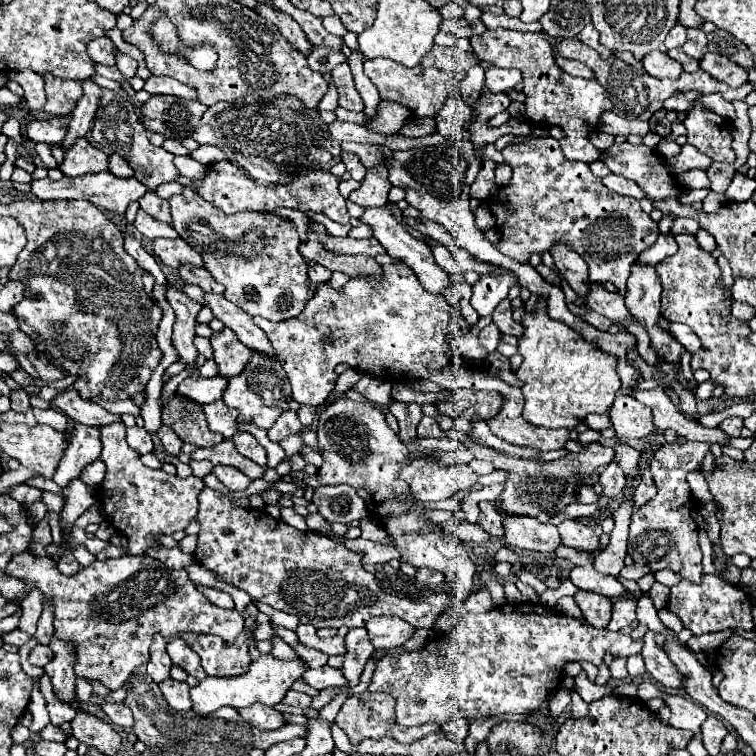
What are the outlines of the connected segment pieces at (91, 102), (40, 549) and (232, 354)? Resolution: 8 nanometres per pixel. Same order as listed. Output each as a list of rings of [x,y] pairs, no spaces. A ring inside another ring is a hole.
[[[86,78],[82,82],[84,86],[84,96],[80,98],[78,106],[72,112],[72,126],[64,138],[64,146],[70,146],[72,142],[76,142],[80,136],[86,136],[90,122],[100,106],[100,98],[102,98],[102,88],[94,82],[94,78]]]
[[[44,516],[36,528],[34,528],[34,534],[32,534],[32,542],[30,542],[30,550],[36,552],[36,556],[46,556],[44,548],[46,544],[52,542],[52,536],[50,536],[50,524],[48,524],[48,516]]]
[[[224,328],[222,332],[212,334],[210,342],[214,348],[214,362],[220,370],[220,376],[232,378],[244,370],[252,352],[236,338],[232,330]]]

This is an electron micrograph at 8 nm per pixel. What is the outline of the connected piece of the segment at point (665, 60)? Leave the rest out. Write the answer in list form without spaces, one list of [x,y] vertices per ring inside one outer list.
[[[654,50],[652,54],[646,54],[644,60],[642,60],[642,66],[654,78],[670,78],[670,80],[676,80],[682,74],[680,62],[672,60],[666,52],[660,52],[660,50]]]

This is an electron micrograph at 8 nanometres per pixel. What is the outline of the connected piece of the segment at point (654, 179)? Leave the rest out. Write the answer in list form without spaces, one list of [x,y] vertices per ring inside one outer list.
[[[612,144],[600,154],[600,160],[610,168],[612,174],[636,182],[650,200],[664,200],[668,196],[678,198],[682,192],[674,176],[668,172],[664,158],[642,144]]]

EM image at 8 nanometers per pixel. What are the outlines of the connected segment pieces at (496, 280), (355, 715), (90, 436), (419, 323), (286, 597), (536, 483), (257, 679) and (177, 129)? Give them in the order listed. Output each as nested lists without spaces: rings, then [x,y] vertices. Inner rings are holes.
[[[496,268],[490,276],[480,276],[480,280],[472,286],[472,308],[480,316],[492,314],[492,310],[508,296],[508,290],[514,284],[518,284],[518,278],[504,268]]]
[[[362,692],[362,694],[350,696],[336,716],[336,726],[340,726],[346,732],[352,744],[362,742],[364,738],[382,738],[382,736],[392,736],[402,744],[410,744],[410,742],[416,742],[418,738],[424,738],[426,734],[440,730],[440,726],[436,724],[424,724],[416,728],[400,726],[394,718],[394,698],[384,692]]]
[[[74,424],[72,444],[64,452],[64,458],[60,460],[60,466],[56,468],[56,474],[52,476],[52,480],[60,488],[66,488],[70,484],[70,480],[78,478],[80,472],[88,464],[92,464],[94,460],[98,460],[100,450],[102,450],[100,428],[88,428],[88,426]]]
[[[398,262],[384,266],[382,278],[354,278],[344,286],[342,292],[322,284],[314,298],[308,300],[306,310],[296,318],[286,322],[268,322],[256,316],[254,322],[266,332],[268,340],[272,340],[272,348],[278,352],[276,358],[290,380],[292,398],[300,404],[324,404],[338,378],[334,372],[336,364],[348,364],[354,370],[358,368],[364,374],[380,376],[392,382],[424,378],[440,384],[446,390],[470,388],[496,392],[504,400],[502,408],[496,418],[486,420],[494,436],[516,446],[534,446],[544,452],[564,448],[570,434],[568,430],[536,428],[524,420],[524,398],[518,388],[508,386],[504,380],[488,374],[478,362],[468,362],[446,354],[446,330],[452,312],[454,306],[442,294],[428,294],[420,286],[416,274]]]
[[[204,486],[200,492],[200,512],[198,512],[198,546],[196,546],[196,562],[208,568],[218,576],[218,580],[236,586],[244,592],[250,594],[252,600],[266,602],[268,606],[294,614],[300,618],[302,624],[312,624],[316,628],[356,628],[356,626],[366,626],[366,622],[374,616],[398,616],[412,624],[414,628],[432,628],[438,614],[446,610],[450,604],[448,592],[438,592],[430,594],[420,600],[410,600],[410,598],[396,598],[386,594],[384,590],[378,588],[376,578],[364,570],[362,566],[362,556],[344,548],[342,544],[328,540],[328,536],[316,534],[316,532],[300,532],[286,522],[268,516],[264,510],[254,510],[254,508],[240,508],[230,504],[230,496],[222,494],[220,490]]]
[[[456,428],[444,430],[444,434],[448,438],[462,440],[466,444],[466,448],[474,454],[474,458],[490,460],[494,468],[504,470],[508,474],[508,480],[504,482],[504,490],[500,494],[500,510],[504,510],[504,514],[532,516],[532,518],[538,518],[540,522],[548,522],[552,516],[564,512],[564,508],[574,502],[574,498],[578,494],[578,488],[592,474],[596,474],[600,466],[610,464],[612,458],[614,458],[614,450],[612,448],[604,448],[600,444],[590,444],[590,446],[586,446],[584,452],[580,452],[580,454],[566,454],[564,458],[554,460],[554,462],[530,462],[530,460],[512,458],[512,456],[506,456],[506,454],[496,452],[492,448],[480,446],[480,444],[476,444],[472,438],[468,438],[466,434],[462,434]]]
[[[266,654],[264,658],[254,660],[250,670],[246,674],[242,674],[242,676],[236,676],[236,678],[210,678],[210,676],[206,676],[200,684],[192,686],[190,688],[192,710],[194,712],[202,712],[202,714],[212,714],[212,712],[216,712],[222,706],[246,708],[246,706],[250,706],[254,702],[262,704],[262,692],[266,692],[266,696],[268,696],[268,692],[272,694],[272,698],[266,698],[264,706],[276,706],[276,704],[280,704],[284,700],[284,696],[290,690],[290,686],[298,678],[302,678],[304,670],[308,670],[308,666],[300,658],[296,662],[292,662],[292,660],[284,662],[280,658],[274,658],[272,654]]]
[[[152,96],[144,106],[142,106],[142,118],[140,122],[146,126],[146,130],[150,132],[158,132],[164,138],[172,138],[172,140],[184,140],[188,136],[192,136],[196,132],[196,126],[202,118],[202,114],[206,112],[208,106],[200,104],[198,100],[184,100],[184,98],[176,98],[176,96]]]

